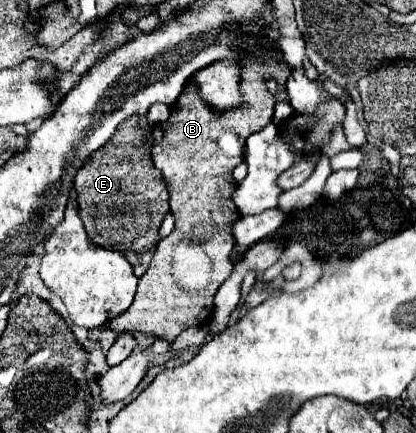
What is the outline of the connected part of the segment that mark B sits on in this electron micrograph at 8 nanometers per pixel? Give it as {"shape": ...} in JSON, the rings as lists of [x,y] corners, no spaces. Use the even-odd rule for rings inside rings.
{"shape":[[[251,30],[247,36],[253,36],[257,42],[249,44],[235,58],[241,66],[245,106],[231,108],[231,112],[213,112],[201,100],[197,84],[189,82],[171,106],[169,120],[153,126],[153,162],[169,182],[175,228],[157,244],[149,270],[139,278],[133,304],[121,316],[109,320],[109,328],[115,332],[139,330],[175,340],[189,326],[201,326],[211,318],[215,292],[233,270],[229,256],[235,238],[231,228],[239,220],[239,212],[233,208],[233,188],[237,186],[233,170],[243,160],[245,140],[273,120],[277,100],[289,100],[287,80],[293,74],[293,66],[283,60],[283,50],[277,46],[273,32]],[[269,80],[277,80],[277,92],[269,92]]]}

